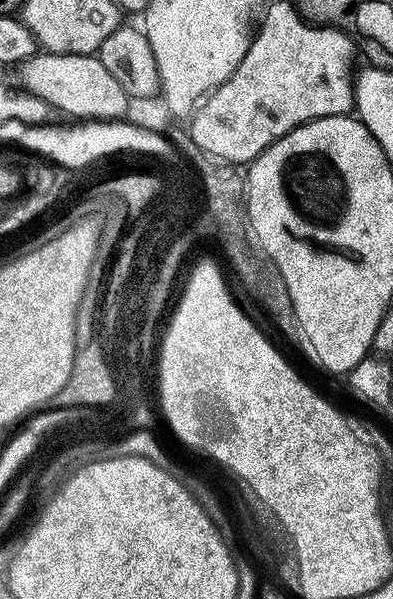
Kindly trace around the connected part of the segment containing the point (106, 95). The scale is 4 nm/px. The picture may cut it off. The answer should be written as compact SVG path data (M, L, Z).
M36 52L22 63L19 78L22 89L37 96L48 107L64 110L75 120L119 120L127 110L129 96L117 84L113 72L90 54L49 54Z

